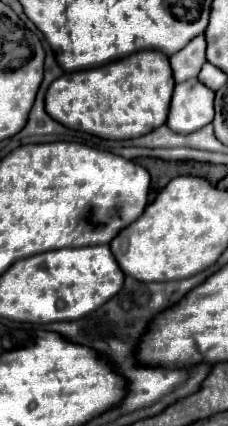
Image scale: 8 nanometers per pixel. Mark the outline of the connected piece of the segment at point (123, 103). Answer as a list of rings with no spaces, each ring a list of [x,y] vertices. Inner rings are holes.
[[[144,50],[98,68],[62,74],[46,92],[46,112],[66,128],[108,140],[128,140],[144,136],[166,122],[172,90],[174,78],[168,56]]]

